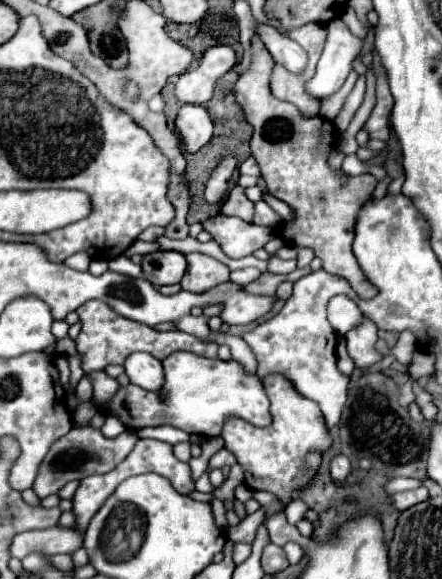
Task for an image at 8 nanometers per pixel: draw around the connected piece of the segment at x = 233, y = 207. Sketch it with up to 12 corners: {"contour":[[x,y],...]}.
{"contour":[[242,186],[232,188],[222,204],[224,216],[252,222],[254,204]]}

